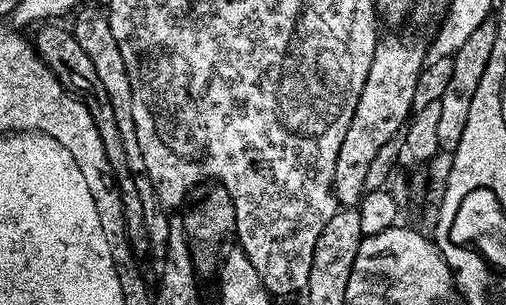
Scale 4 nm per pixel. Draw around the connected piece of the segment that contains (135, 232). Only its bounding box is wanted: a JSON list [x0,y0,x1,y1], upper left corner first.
[34,25,150,257]

